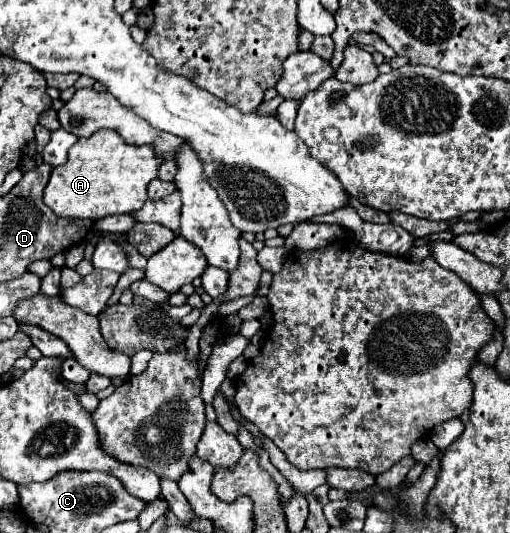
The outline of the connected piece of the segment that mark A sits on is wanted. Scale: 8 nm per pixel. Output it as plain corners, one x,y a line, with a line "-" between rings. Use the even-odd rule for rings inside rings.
97,131
89,139
79,139
71,149
69,149
69,159
61,165
55,167
51,173
51,179
45,187
45,205
55,209
59,217
77,217
77,219
101,219
107,215
115,213
133,213
143,207
147,201
147,185
151,179
157,177
157,169
163,163
163,155
159,155
153,145
129,145
123,141
123,137
115,131

